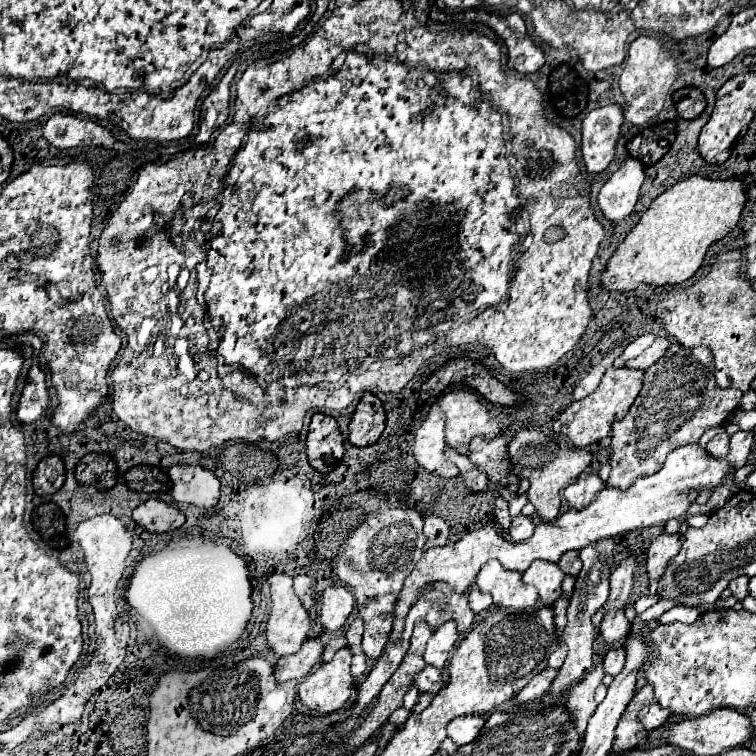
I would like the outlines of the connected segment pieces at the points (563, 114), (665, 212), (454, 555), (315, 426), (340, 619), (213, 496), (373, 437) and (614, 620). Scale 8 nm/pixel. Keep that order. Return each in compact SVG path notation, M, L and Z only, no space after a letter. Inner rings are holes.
M541 44L541 48L545 52L545 66L537 72L535 86L545 98L545 116L551 124L557 124L559 128L563 128L569 134L579 134L581 120L585 118L585 114L589 110L593 110L597 106L613 104L613 102L617 102L617 104L623 102L621 90L617 88L621 66L613 66L613 68L607 68L601 72L589 72L581 66L581 62L577 60L577 54L573 50L553 50L545 44Z
M689 176L677 182L651 202L637 226L611 254L601 274L601 286L607 292L631 292L639 284L665 286L691 278L703 264L711 242L723 238L737 224L745 202L745 188L739 180Z
M687 444L677 450L673 450L663 468L651 476L639 478L633 486L627 490L615 490L615 488L603 488L593 502L583 508L581 512L577 510L567 510L565 514L557 516L553 522L543 522L535 528L535 534L525 540L525 542L511 542L505 540L493 526L479 528L475 532L469 532L455 544L447 544L441 548L429 548L415 570L405 578L403 590L401 590L401 600L397 602L397 612L393 620L393 630L391 630L391 642L397 642L403 630L403 620L409 612L409 608L417 602L417 590L423 588L429 582L443 580L453 586L455 592L465 592L477 578L477 572L481 566L485 566L491 558L499 560L507 570L517 570L525 572L529 564L537 558L557 562L563 552L567 550L581 550L587 544L595 544L597 540L605 540L611 536L623 536L629 530L637 528L647 528L647 526L657 526L667 522L669 518L679 518L687 510L687 506L695 500L699 488L715 488L721 478L729 472L729 466L723 460L711 458L699 444Z
M321 412L313 414L307 434L307 446L309 446L309 462L315 470L325 470L331 464L327 464L327 458L341 458L343 456L343 436L337 428L335 418L325 416Z
M331 586L321 594L321 624L325 630L337 632L347 622L355 598L347 586Z
M171 466L167 476L173 484L171 498L175 502L211 508L219 500L219 480L213 472L201 466Z
M365 392L349 422L349 442L355 446L371 446L377 442L385 426L385 412L381 400Z
M623 610L609 612L609 616L605 616L599 626L599 634L609 646L619 644L627 636L627 632L629 632L629 622L627 622Z

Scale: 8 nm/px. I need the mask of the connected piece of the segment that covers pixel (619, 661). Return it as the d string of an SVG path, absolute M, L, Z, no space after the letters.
M611 648L605 656L603 656L603 670L605 674L619 674L621 668L625 664L625 650L623 648Z

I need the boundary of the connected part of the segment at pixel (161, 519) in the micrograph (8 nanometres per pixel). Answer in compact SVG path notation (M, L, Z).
M147 500L133 510L133 520L147 532L161 534L179 528L185 522L185 516L161 500Z

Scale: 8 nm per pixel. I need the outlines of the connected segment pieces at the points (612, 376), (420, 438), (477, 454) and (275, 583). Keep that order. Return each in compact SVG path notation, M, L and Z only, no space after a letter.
M609 368L605 376L601 378L601 384L595 392L585 396L583 400L573 402L565 412L559 414L559 418L553 424L553 430L567 436L575 446L587 446L593 442L599 442L601 438L609 436L611 424L615 420L621 420L627 416L631 404L635 402L639 390L641 390L643 372L631 370L631 368Z
M433 404L425 416L425 420L413 432L411 454L415 462L429 474L437 474L441 478L457 476L457 468L449 464L443 456L445 450L445 416L437 404Z
M497 436L491 442L485 442L483 438L473 438L471 440L471 452L469 452L469 460L489 476L489 482L505 482L505 486L509 488L517 488L519 486L519 478L513 474L511 464L507 460L507 444L509 438L505 436Z
M273 574L271 584L271 616L267 622L267 644L277 656L295 654L309 634L309 614L293 592L291 576Z

